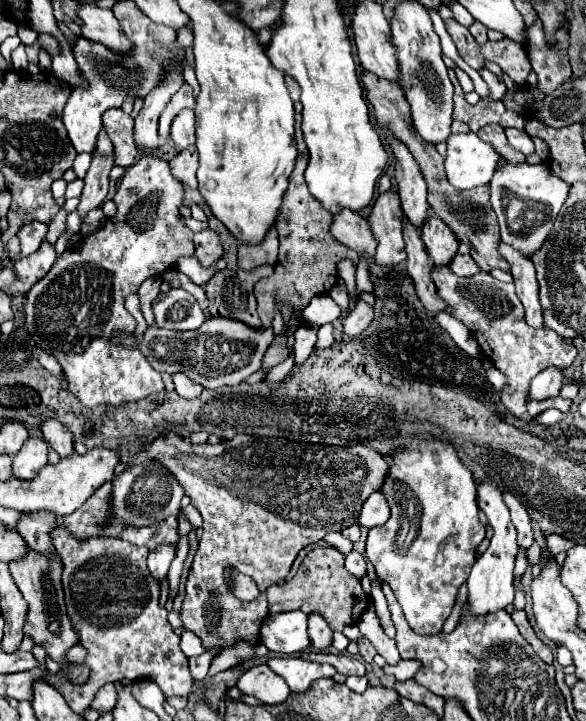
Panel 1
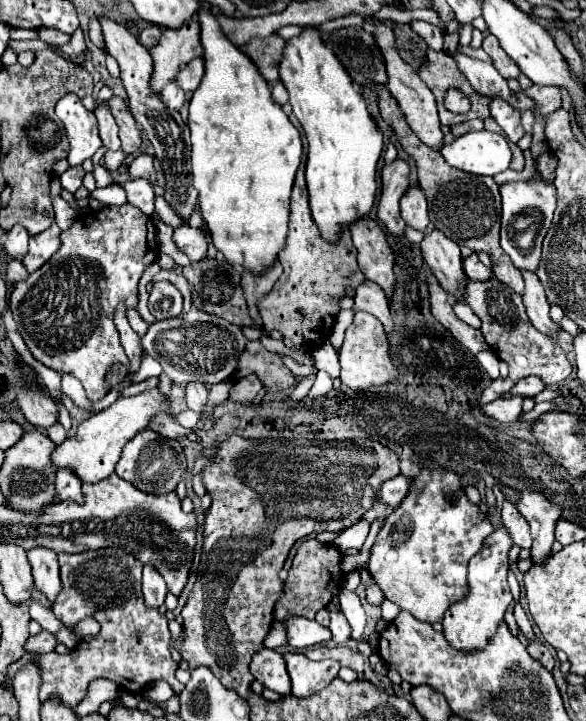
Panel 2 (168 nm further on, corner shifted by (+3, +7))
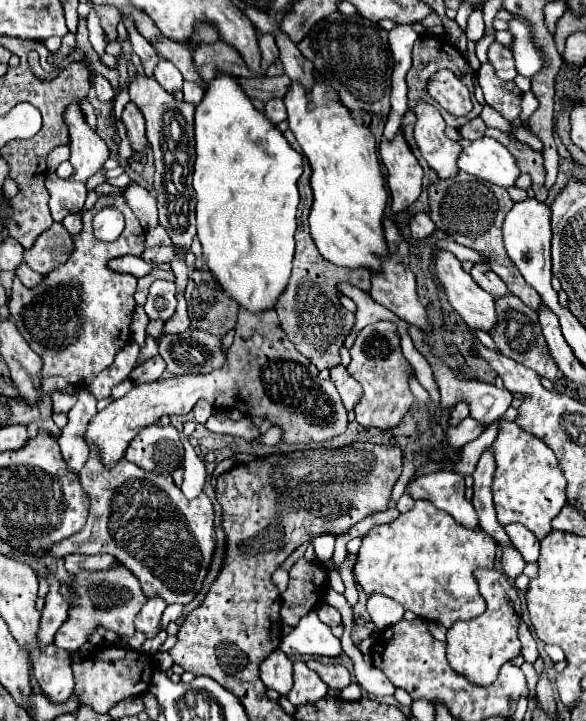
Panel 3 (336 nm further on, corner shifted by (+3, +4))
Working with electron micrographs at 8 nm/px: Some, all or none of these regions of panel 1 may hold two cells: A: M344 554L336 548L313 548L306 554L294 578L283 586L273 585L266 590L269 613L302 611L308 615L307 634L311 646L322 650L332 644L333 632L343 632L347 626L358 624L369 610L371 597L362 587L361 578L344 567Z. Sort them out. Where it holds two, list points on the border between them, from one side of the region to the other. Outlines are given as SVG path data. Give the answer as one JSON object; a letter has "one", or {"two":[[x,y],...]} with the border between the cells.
{"A":{"two":[[308,615],[314,612],[319,613],[333,631]]}}

